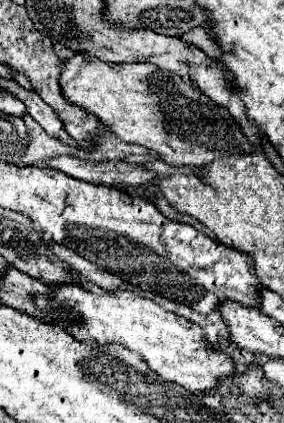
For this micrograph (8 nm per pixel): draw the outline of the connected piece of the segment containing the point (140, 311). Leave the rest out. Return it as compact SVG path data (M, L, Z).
M60 285L56 287L56 295L52 295L52 299L36 299L36 305L44 307L44 311L50 311L60 303L80 311L82 315L82 323L62 323L62 327L76 335L76 339L124 345L126 349L142 355L148 367L156 371L160 379L176 381L194 395L216 391L220 379L234 377L234 359L228 353L208 347L206 333L200 325L162 309L152 299L134 295L130 291L96 295L80 285Z

